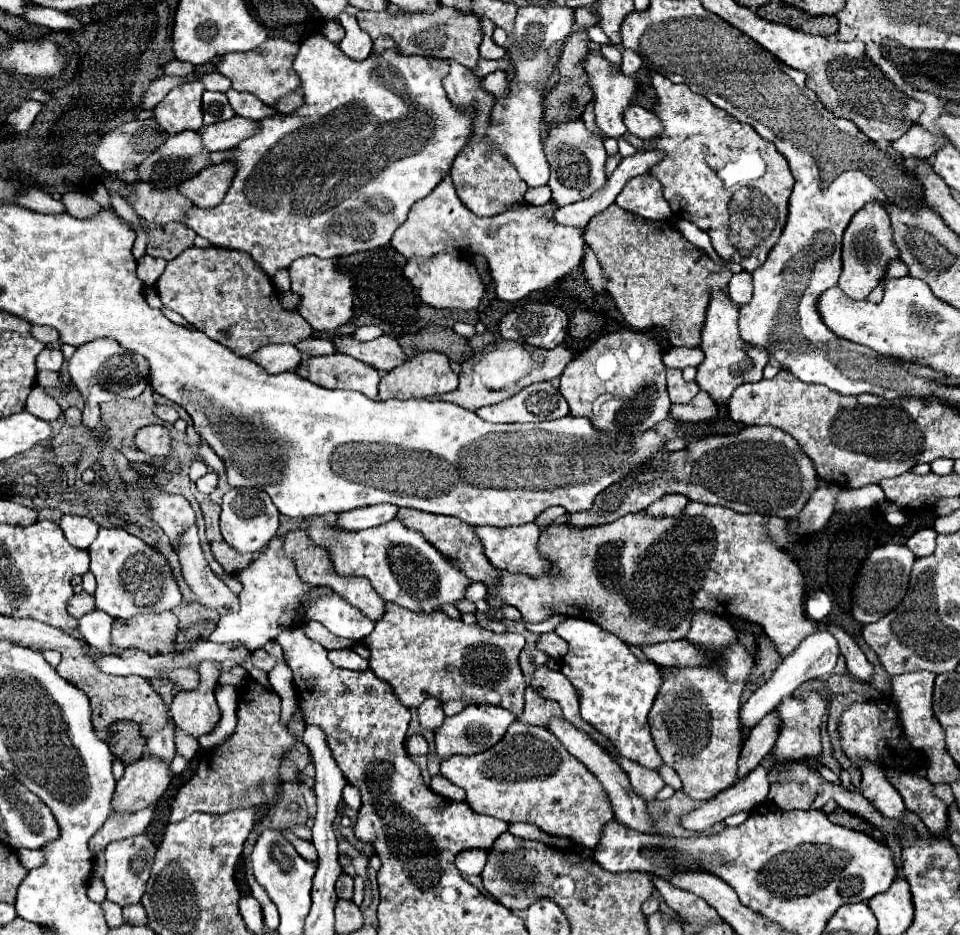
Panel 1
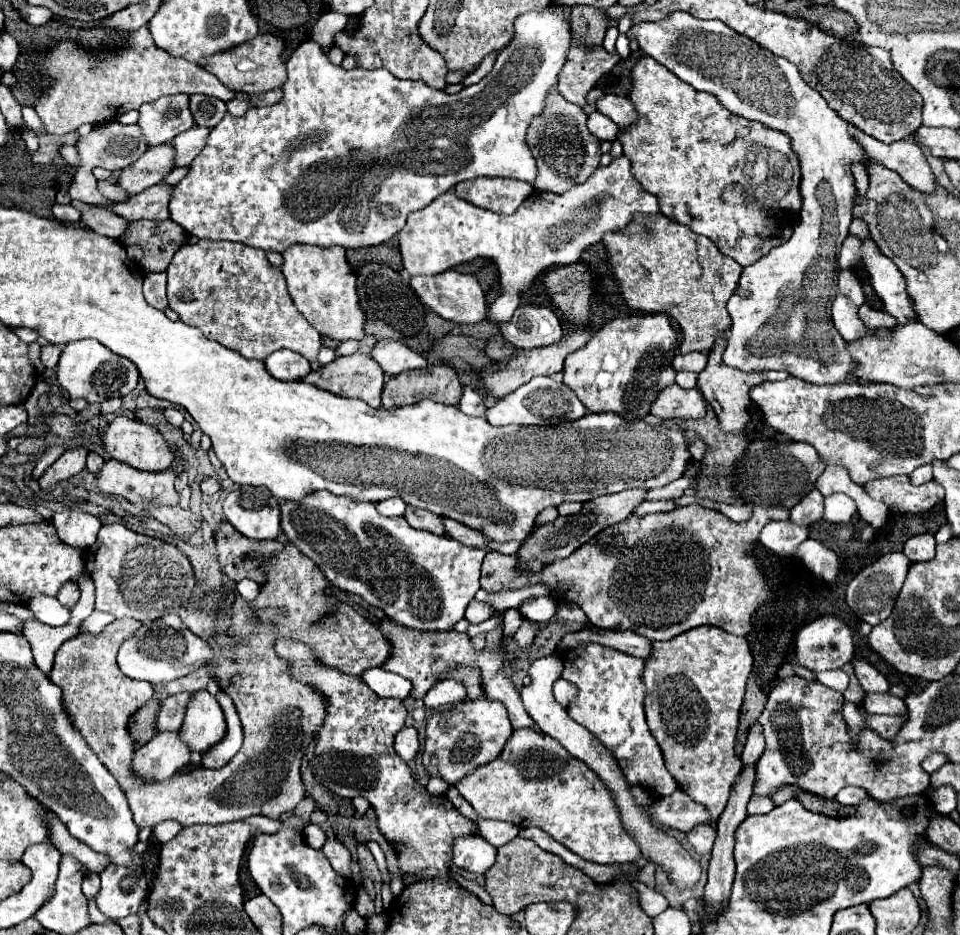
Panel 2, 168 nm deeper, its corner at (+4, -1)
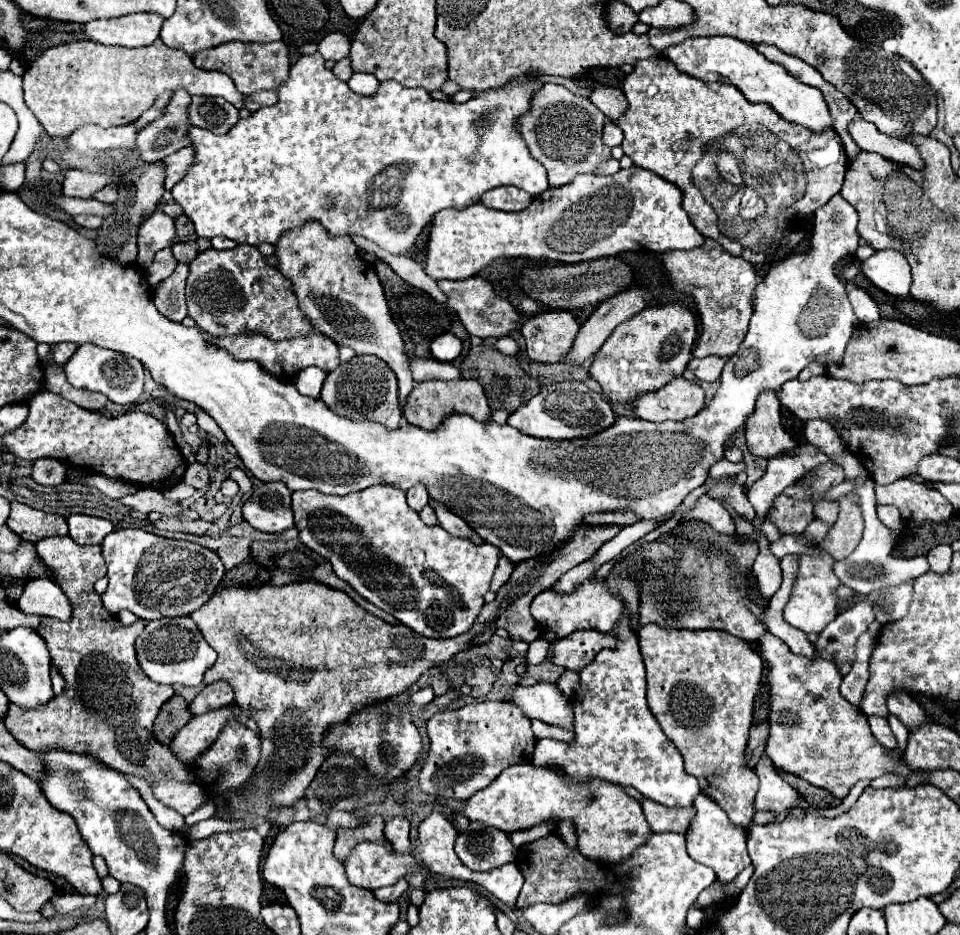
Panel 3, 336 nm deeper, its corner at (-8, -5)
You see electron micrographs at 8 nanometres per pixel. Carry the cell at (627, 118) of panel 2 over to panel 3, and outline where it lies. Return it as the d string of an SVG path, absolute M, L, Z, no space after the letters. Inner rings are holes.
M606 85L594 87L588 99L610 119L618 119L620 115L624 115L628 103L618 87L606 87Z

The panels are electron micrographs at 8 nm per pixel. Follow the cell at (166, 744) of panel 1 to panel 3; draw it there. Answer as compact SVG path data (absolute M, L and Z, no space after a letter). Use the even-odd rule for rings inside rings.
M214 681L196 695L196 699L190 703L190 711L192 715L202 715L204 711L226 707L232 701L234 701L234 689L226 681Z

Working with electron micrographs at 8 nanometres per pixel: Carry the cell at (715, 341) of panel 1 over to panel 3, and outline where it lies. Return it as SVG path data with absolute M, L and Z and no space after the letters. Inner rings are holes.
M772 393L760 395L756 411L752 413L752 419L748 419L746 443L748 451L756 457L772 459L782 453L792 453L796 449L796 441L786 433L780 423L778 403L778 397Z

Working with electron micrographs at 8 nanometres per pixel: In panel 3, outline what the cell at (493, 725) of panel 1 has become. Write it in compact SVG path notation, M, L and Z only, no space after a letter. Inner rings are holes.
M484 701L456 711L438 711L426 723L426 731L430 749L418 773L420 789L458 801L486 789L510 765L530 761L536 745L530 719L508 701Z

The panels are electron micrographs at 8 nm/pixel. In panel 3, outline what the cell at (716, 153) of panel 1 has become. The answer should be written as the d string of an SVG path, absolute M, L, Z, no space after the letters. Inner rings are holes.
M664 55L636 61L634 71L622 81L622 91L628 109L614 123L624 131L624 153L634 165L678 185L684 195L682 205L694 227L704 237L718 241L730 255L742 257L752 265L774 263L786 257L808 233L814 211L842 189L848 159L842 139L834 129L816 133L790 123L768 103L750 103L734 85L704 83L678 71ZM702 157L714 157L714 165L702 175L696 175L694 167Z

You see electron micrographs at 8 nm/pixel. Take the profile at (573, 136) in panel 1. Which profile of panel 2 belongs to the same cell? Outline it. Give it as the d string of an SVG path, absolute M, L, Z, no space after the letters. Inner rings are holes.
M558 91L548 93L546 107L540 117L532 119L528 129L528 145L538 165L534 187L540 191L564 193L574 185L584 183L600 165L600 141L586 127L586 113L566 101Z

